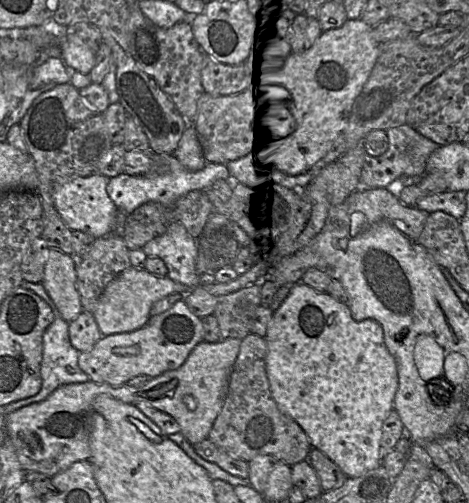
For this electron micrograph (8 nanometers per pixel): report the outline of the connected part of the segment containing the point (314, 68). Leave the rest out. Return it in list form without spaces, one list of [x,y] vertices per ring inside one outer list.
[[[348,19],[337,29],[323,31],[313,46],[302,54],[295,54],[287,61],[287,68],[281,75],[272,78],[272,82],[290,94],[289,112],[295,119],[296,132],[284,143],[262,143],[256,149],[269,166],[285,176],[298,176],[309,171],[330,150],[333,142],[347,126],[355,99],[361,93],[375,65],[379,53],[379,44],[373,38],[373,28],[361,19]]]

